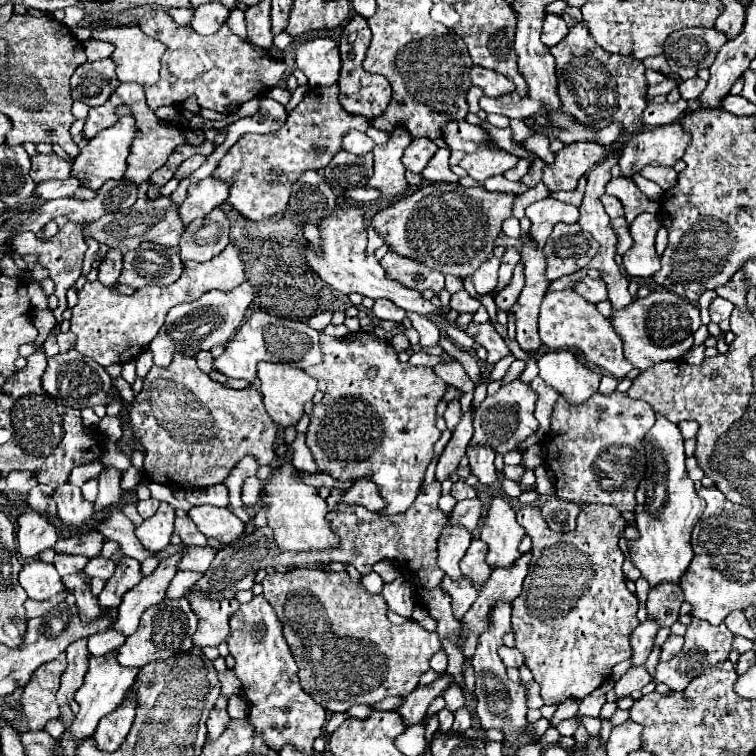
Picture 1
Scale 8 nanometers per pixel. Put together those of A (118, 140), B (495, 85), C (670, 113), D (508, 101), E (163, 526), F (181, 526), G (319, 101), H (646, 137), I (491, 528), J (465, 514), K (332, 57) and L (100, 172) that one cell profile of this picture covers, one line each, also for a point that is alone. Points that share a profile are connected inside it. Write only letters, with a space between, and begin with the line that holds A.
A L
B
C
D
E
F
G
H
I
J
K

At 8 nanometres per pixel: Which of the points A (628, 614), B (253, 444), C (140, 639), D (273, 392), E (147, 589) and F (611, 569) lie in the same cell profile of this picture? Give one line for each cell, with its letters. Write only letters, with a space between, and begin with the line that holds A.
A F
B
C
D
E

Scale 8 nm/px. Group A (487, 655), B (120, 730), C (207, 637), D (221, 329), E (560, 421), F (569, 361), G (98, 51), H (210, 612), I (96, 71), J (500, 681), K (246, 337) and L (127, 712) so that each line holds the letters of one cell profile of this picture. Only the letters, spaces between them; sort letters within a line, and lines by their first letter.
A J
B L
C H
D
E
F
G
I
K

